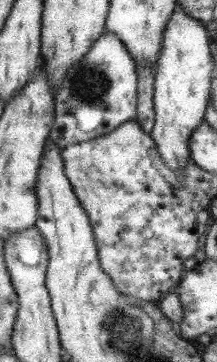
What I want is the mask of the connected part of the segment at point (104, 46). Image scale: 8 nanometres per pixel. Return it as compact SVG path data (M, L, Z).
M105 32L91 46L87 55L67 71L65 79L61 81L61 88L55 95L54 122L48 137L49 141L63 149L105 135L126 121L136 119L138 79L134 59L128 54L123 42L115 37L115 34Z

